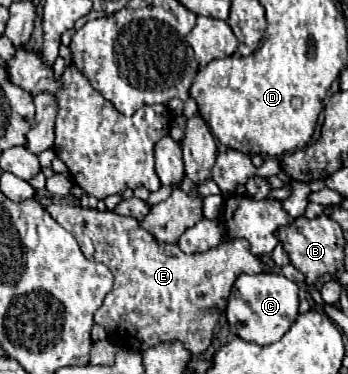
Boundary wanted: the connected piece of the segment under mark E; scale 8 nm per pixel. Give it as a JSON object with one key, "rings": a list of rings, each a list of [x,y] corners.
{"rings":[[[48,204],[46,208],[48,208],[48,212],[52,214],[52,218],[76,238],[76,242],[80,244],[80,248],[82,248],[82,252],[84,252],[86,258],[96,260],[96,262],[102,262],[102,264],[106,264],[106,266],[112,270],[112,274],[114,274],[114,288],[112,288],[112,292],[104,298],[104,304],[98,308],[98,312],[96,312],[96,316],[94,316],[94,322],[102,324],[104,330],[108,332],[108,336],[110,336],[118,346],[124,346],[124,348],[146,350],[146,348],[150,348],[150,346],[154,346],[154,344],[160,344],[160,342],[182,340],[182,342],[186,344],[186,348],[188,348],[192,354],[204,352],[204,350],[210,346],[210,342],[212,342],[212,336],[214,336],[212,330],[214,330],[214,326],[216,326],[220,314],[226,310],[226,300],[228,300],[228,296],[230,296],[230,290],[232,290],[232,286],[234,286],[234,280],[236,280],[242,272],[246,272],[246,274],[264,272],[264,264],[260,262],[260,258],[256,258],[256,256],[250,252],[250,246],[246,244],[246,240],[224,240],[218,248],[212,248],[210,252],[204,252],[204,254],[184,254],[176,244],[158,244],[158,242],[138,224],[138,220],[134,220],[134,218],[130,218],[130,216],[118,216],[118,214],[112,212],[112,210],[98,212],[98,210],[80,208],[80,206],[74,206],[74,204]]]}

